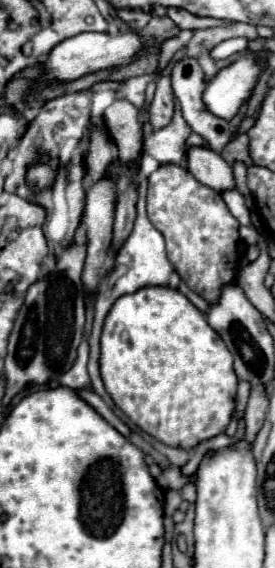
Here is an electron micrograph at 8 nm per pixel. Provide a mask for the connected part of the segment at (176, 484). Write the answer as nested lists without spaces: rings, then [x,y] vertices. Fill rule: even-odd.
[[[177,466],[161,468],[161,476],[157,478],[159,486],[165,488],[165,490],[181,490],[187,482],[195,482],[195,480],[197,480],[197,474],[185,476]]]

